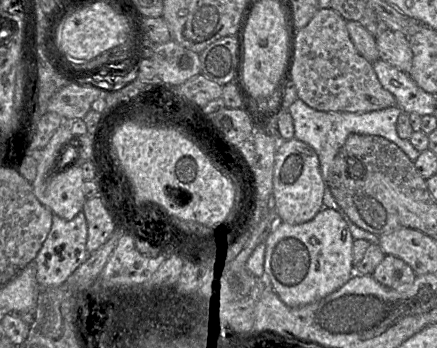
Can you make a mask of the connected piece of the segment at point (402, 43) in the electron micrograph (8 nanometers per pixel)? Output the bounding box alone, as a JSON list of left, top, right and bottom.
[376,29,413,74]

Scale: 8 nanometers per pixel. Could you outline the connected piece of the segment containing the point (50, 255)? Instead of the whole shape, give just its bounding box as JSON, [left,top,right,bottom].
[35,211,88,288]

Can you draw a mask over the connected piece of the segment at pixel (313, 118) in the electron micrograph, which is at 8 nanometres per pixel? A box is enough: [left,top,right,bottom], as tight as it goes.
[288,98,421,244]

